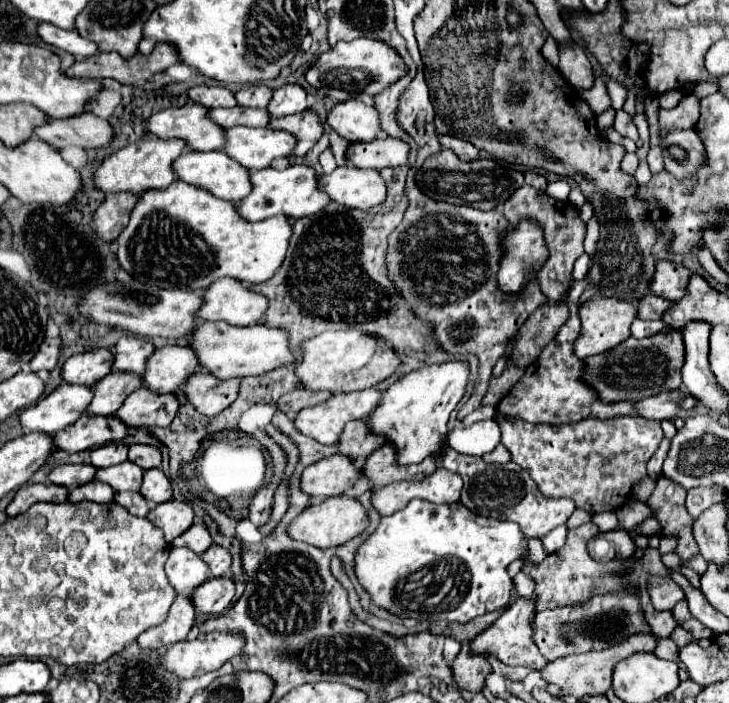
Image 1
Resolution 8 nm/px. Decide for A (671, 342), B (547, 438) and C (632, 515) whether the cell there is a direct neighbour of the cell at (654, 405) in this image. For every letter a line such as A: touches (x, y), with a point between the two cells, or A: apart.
A: touches (659, 393)
B: touches (649, 419)
C: apart

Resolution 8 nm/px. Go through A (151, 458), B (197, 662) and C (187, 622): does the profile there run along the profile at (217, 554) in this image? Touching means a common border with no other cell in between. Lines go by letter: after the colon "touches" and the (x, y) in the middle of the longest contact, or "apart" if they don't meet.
A: apart
B: apart
C: apart

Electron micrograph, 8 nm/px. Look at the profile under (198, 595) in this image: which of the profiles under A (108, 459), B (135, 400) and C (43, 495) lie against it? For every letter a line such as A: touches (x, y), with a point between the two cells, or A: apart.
A: apart
B: apart
C: apart

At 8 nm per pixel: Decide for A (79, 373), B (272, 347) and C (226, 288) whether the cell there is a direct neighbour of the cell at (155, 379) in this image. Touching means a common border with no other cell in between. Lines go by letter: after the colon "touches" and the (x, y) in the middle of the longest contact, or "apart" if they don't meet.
A: apart
B: touches (194, 355)
C: apart

